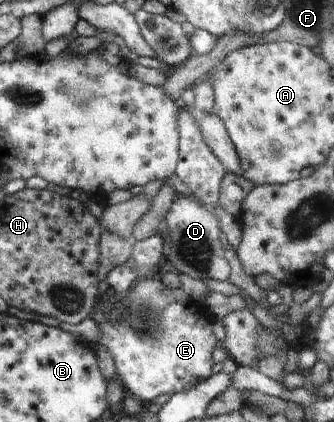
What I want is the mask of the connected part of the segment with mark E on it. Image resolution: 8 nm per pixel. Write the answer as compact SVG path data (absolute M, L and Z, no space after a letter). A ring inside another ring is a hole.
M190 300L170 302L155 317L158 340L152 340L150 332L142 336L136 334L136 330L128 324L128 312L124 308L116 321L98 324L101 335L97 344L111 355L116 378L126 394L148 405L159 396L180 394L214 375L212 353L220 343L212 331L213 321L214 317L207 310Z

